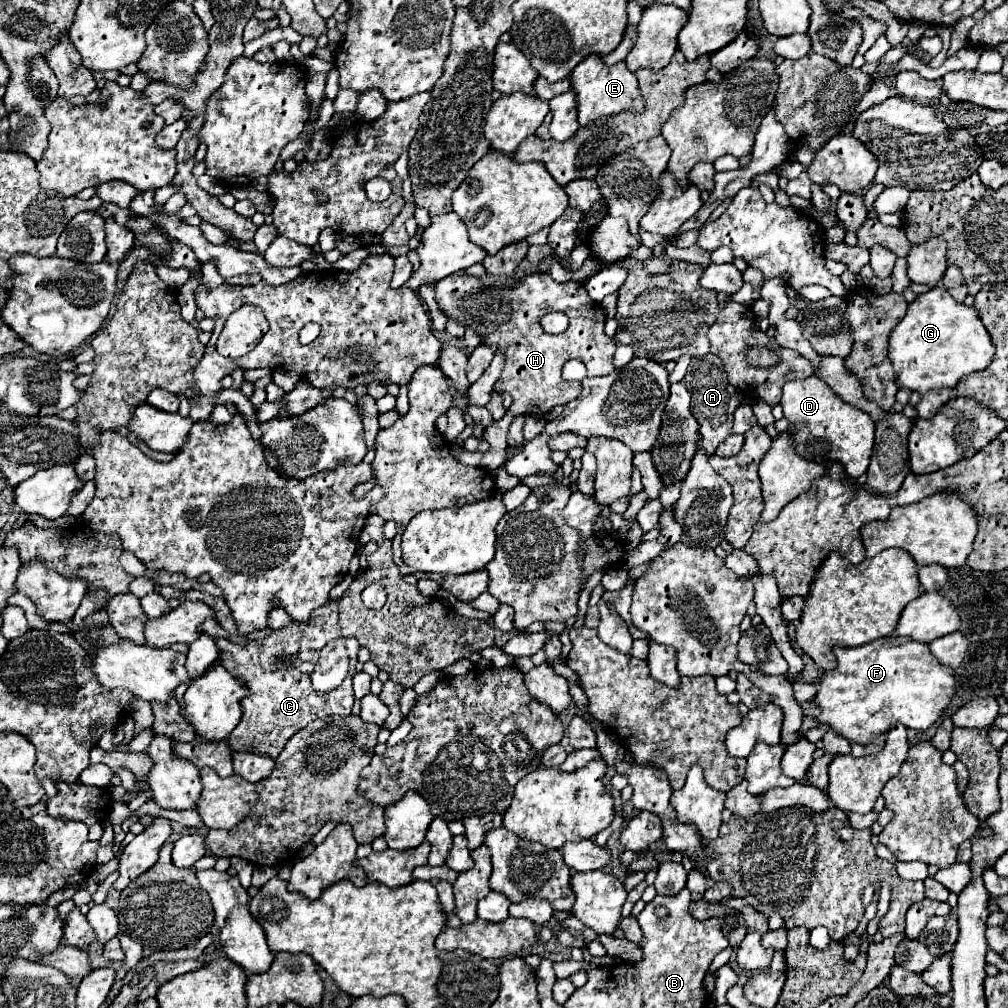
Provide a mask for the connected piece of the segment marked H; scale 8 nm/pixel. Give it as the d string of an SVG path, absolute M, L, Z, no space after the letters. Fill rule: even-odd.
M454 273L436 283L436 301L440 311L458 319L466 327L474 327L482 335L482 343L488 347L494 349L494 341L498 341L496 345L506 355L504 371L494 389L514 393L514 401L506 415L482 433L482 439L490 443L490 449L484 453L480 465L488 471L498 469L498 465L506 461L506 431L518 415L546 415L556 405L566 405L580 395L580 383L562 379L562 365L568 359L580 359L588 369L588 377L614 371L612 357L616 341L604 333L606 315L600 303L592 301L586 289L574 281L558 283L548 273L532 273L516 289L496 289L482 287L478 277ZM550 311L564 311L568 315L570 325L564 333L544 333L540 319Z

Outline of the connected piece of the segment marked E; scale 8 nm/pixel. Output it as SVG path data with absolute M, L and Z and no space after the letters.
M588 55L582 63L574 67L570 73L570 87L578 99L578 123L588 125L594 119L622 113L626 109L642 111L642 97L638 93L638 81L632 71L628 71L626 63L620 61L616 65L606 65L598 55Z

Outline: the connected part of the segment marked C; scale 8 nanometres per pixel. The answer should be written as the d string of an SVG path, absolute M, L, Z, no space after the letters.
M328 601L326 605L318 607L318 611L314 611L306 623L294 621L290 627L274 631L266 639L250 641L246 647L238 647L226 639L216 639L222 651L224 667L250 689L250 697L242 699L242 719L228 737L228 743L234 751L278 757L286 741L310 721L326 719L332 715L350 715L354 703L352 677L356 673L356 655L360 649L356 639L348 639L350 671L340 687L330 693L318 693L310 683L310 675L320 657L320 649L338 637L342 637L338 627L338 601Z

